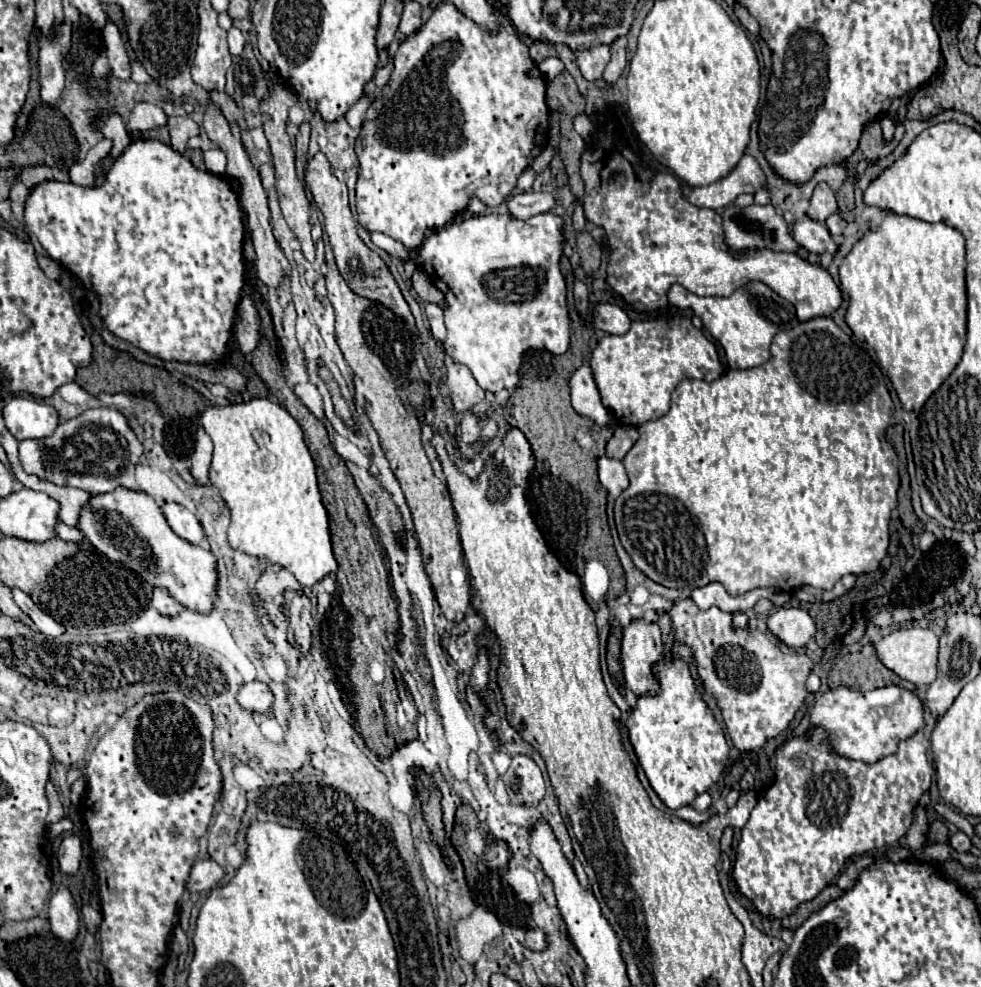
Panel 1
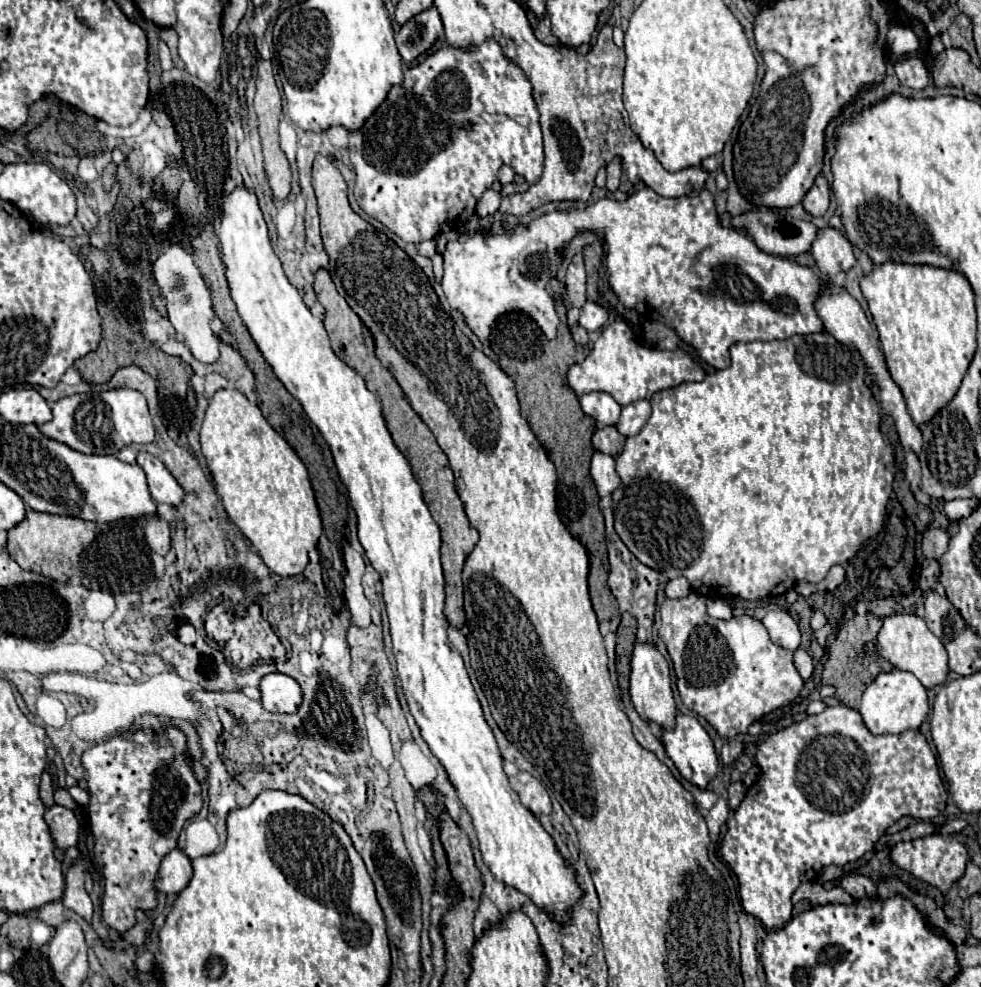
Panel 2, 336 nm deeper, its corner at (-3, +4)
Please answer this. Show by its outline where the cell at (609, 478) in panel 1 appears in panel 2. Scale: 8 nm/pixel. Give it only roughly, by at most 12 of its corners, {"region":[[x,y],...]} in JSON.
{"region":[[603,452],[591,460],[591,476],[599,496],[621,484],[615,460]]}

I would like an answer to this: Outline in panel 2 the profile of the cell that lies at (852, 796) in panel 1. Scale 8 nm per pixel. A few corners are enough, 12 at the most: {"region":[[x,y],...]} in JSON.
{"region":[[919,730],[771,734],[721,858],[767,930],[947,792]]}

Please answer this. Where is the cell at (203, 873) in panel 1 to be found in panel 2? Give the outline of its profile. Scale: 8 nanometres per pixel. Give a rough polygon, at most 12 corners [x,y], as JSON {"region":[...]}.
{"region":[[175,848],[163,858],[155,886],[179,894],[193,876],[191,858]]}

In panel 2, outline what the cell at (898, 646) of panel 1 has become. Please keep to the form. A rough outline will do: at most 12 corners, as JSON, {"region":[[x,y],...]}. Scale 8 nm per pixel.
{"region":[[915,614],[883,618],[881,656],[925,688],[949,672],[941,640]]}

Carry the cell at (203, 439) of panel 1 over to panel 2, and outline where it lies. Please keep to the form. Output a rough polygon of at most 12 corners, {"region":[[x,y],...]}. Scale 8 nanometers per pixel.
{"region":[[219,374],[205,376],[205,398],[227,386],[227,380]]}

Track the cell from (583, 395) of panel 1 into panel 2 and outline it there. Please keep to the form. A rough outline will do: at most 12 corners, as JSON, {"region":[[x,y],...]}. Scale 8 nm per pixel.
{"region":[[605,392],[579,398],[581,408],[593,420],[613,426],[621,406]]}

